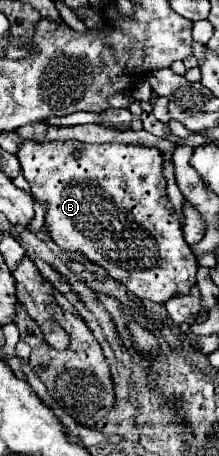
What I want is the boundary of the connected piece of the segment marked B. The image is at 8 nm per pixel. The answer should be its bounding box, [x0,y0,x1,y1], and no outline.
[16,140,198,304]

